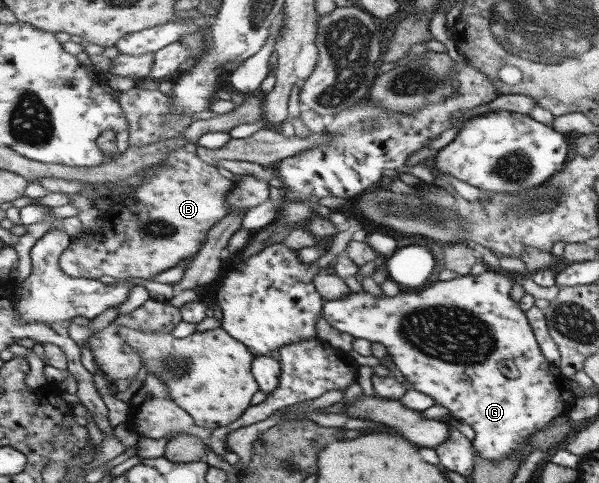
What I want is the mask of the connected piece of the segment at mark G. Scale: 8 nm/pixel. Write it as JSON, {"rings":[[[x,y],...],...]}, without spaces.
{"rings":[[[491,268],[478,275],[458,275],[449,281],[439,281],[425,289],[420,288],[421,291],[415,291],[415,289],[402,291],[393,297],[384,296],[383,293],[375,296],[364,290],[349,292],[348,296],[341,297],[341,299],[326,301],[323,313],[327,321],[335,326],[335,329],[341,330],[343,333],[350,333],[356,338],[365,338],[374,343],[386,345],[394,364],[403,373],[410,387],[429,395],[435,403],[449,409],[451,417],[473,427],[475,431],[473,446],[477,452],[489,462],[499,462],[499,460],[507,460],[507,456],[513,450],[523,450],[531,435],[540,431],[541,427],[545,423],[551,422],[556,415],[567,413],[575,401],[575,395],[570,389],[570,380],[559,371],[557,366],[547,362],[547,357],[543,356],[543,345],[539,345],[539,337],[535,337],[535,329],[531,329],[531,321],[527,321],[527,309],[523,309],[523,301],[515,301],[517,276],[515,272],[499,272],[499,269]]]}

